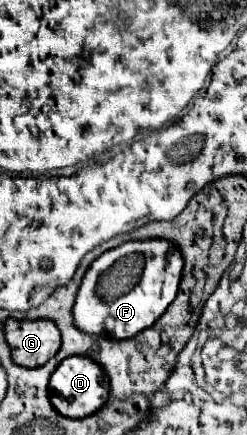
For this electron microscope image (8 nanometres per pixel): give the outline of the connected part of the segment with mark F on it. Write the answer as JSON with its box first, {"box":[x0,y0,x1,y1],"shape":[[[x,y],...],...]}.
{"box":[73,240,183,340],"shape":[[[135,240],[135,242],[125,242],[113,250],[107,250],[97,260],[93,260],[93,264],[89,266],[89,270],[81,280],[73,304],[73,324],[77,324],[77,328],[81,328],[85,334],[91,336],[105,334],[113,340],[133,338],[145,328],[153,326],[155,320],[159,320],[161,314],[167,310],[167,306],[175,300],[181,282],[181,272],[183,272],[183,256],[177,250],[177,246],[171,244],[169,240]]]}

